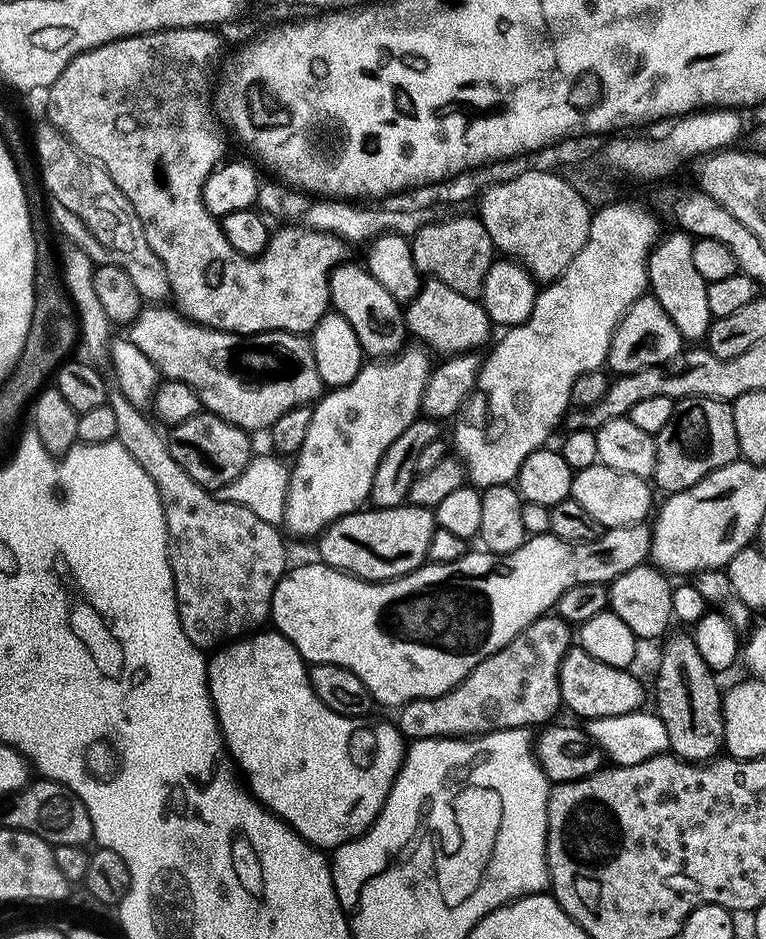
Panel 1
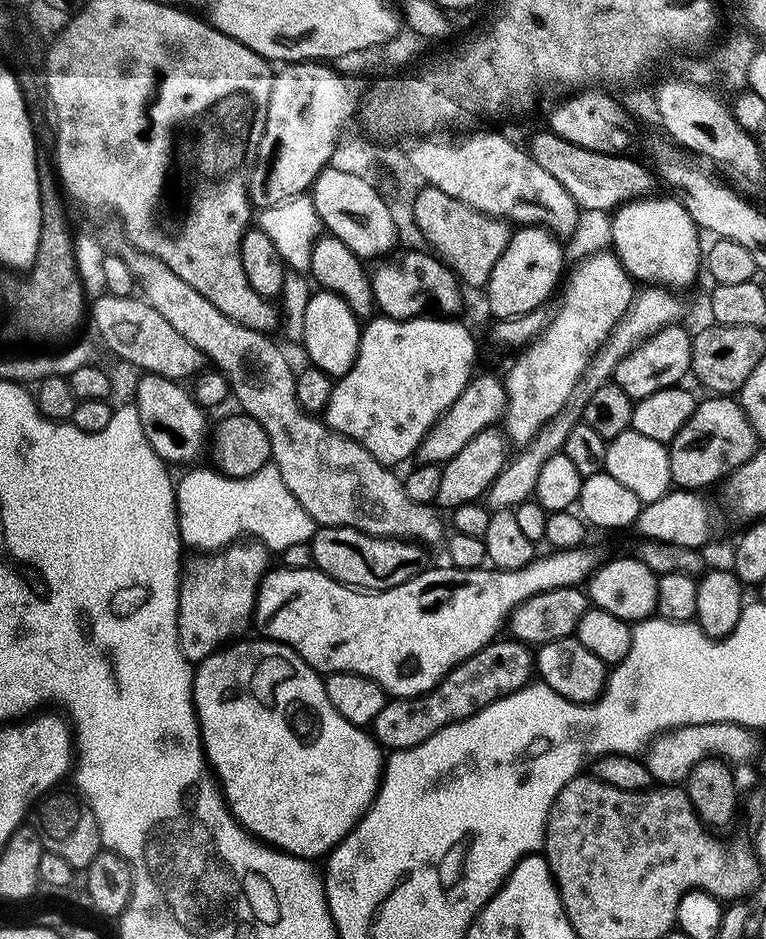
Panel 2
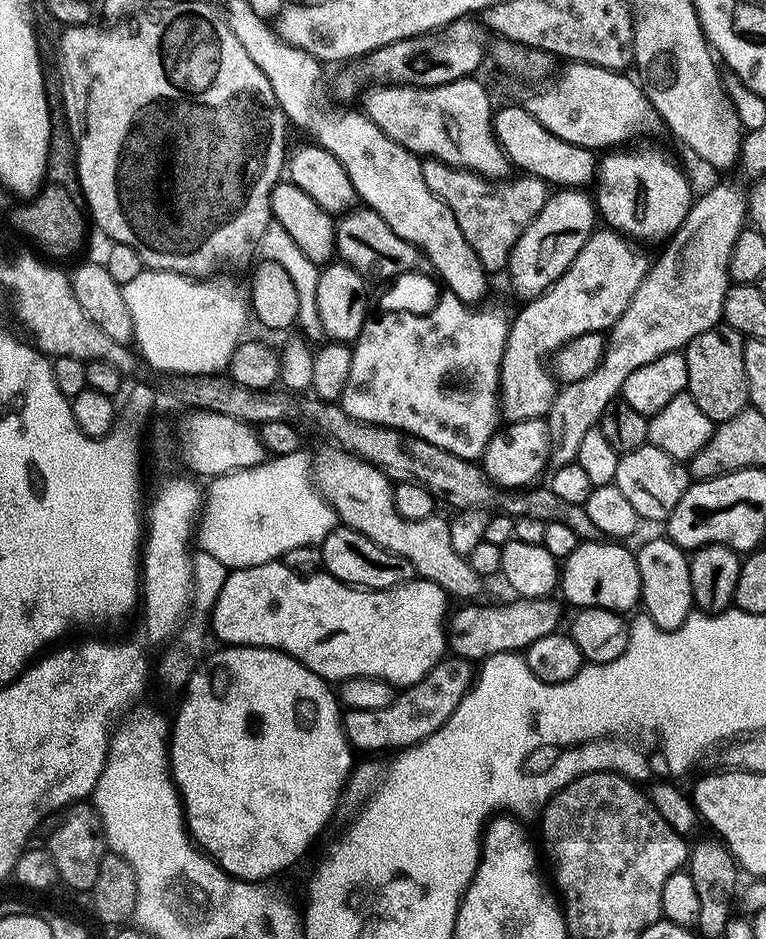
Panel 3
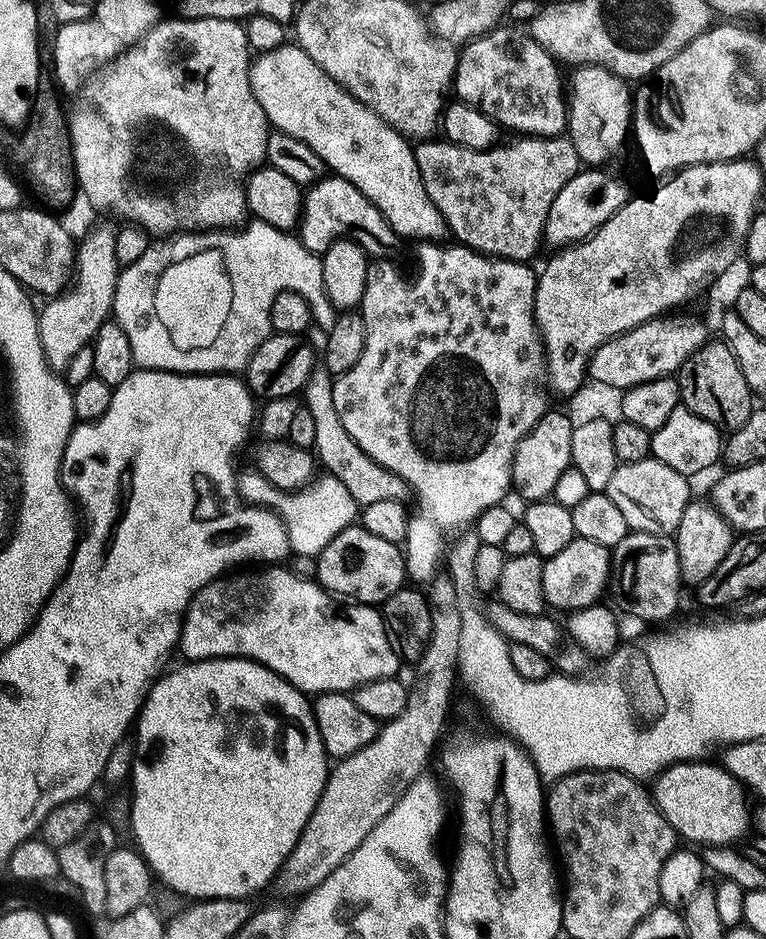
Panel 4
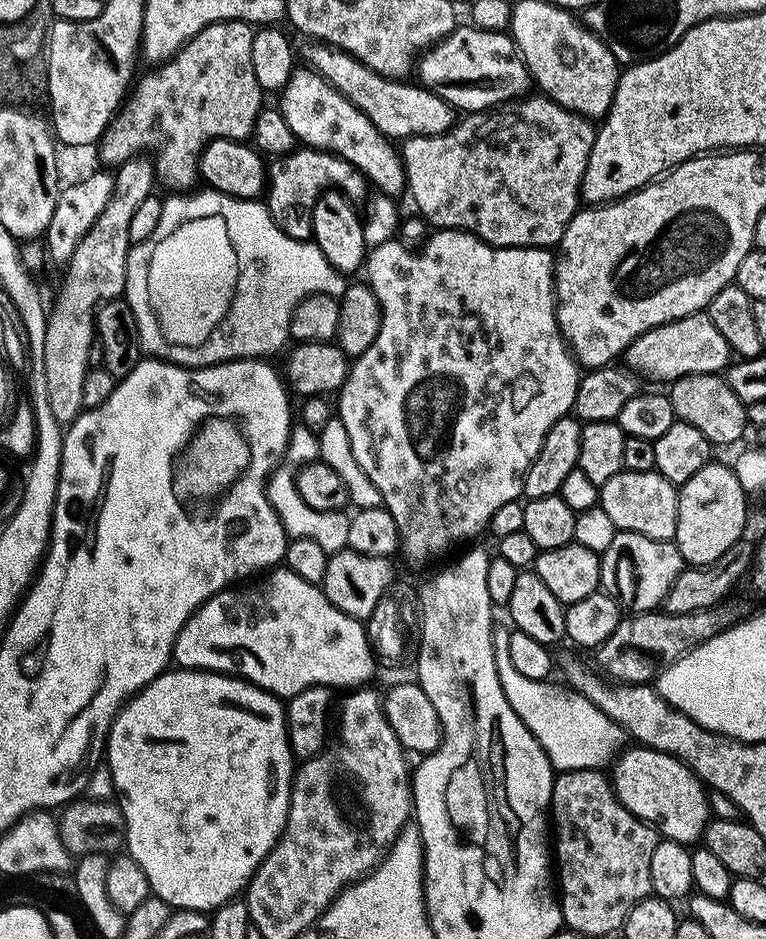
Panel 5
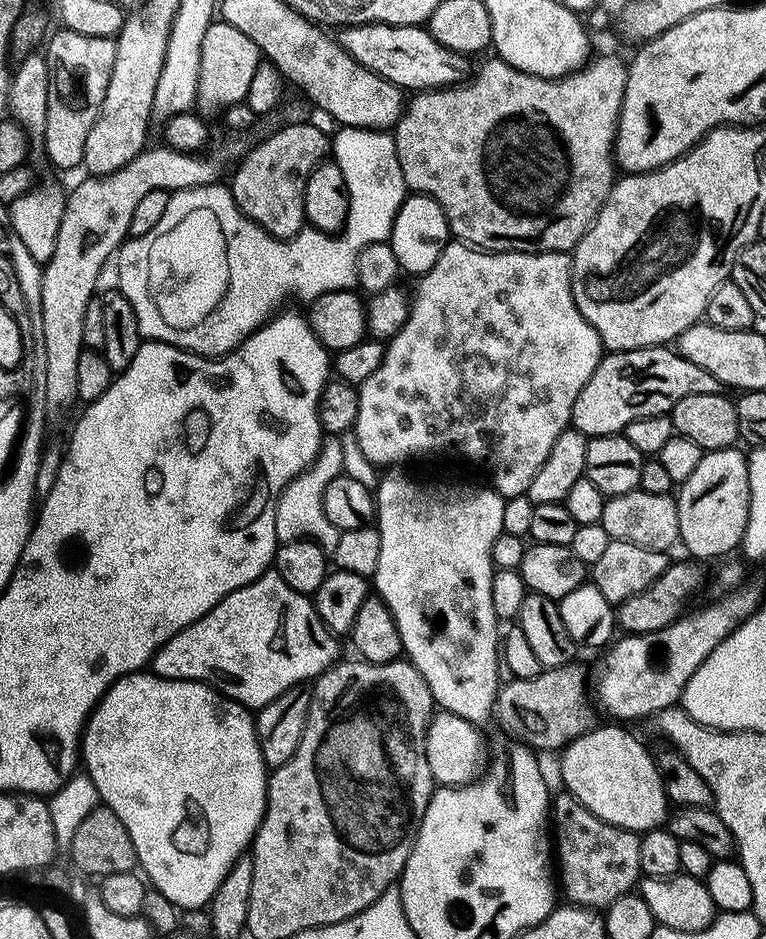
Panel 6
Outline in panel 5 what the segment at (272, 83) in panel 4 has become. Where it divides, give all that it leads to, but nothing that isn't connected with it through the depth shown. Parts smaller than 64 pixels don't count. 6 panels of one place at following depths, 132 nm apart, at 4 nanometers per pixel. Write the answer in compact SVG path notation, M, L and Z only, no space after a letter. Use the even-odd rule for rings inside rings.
M307 66L297 67L278 99L278 109L301 145L341 156L365 176L369 185L385 196L396 198L399 192L405 191L404 164L393 141L380 133L352 102L338 94L338 90L334 90L334 86L330 86L330 82L323 80L317 72Z

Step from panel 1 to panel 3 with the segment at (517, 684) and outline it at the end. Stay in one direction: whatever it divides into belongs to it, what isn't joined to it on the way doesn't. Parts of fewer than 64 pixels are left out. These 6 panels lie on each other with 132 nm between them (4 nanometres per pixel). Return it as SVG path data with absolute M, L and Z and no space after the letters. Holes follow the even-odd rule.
M449 655L438 661L426 674L426 678L410 685L409 688L397 691L390 706L381 706L379 710L347 709L342 719L348 743L357 753L392 751L395 753L397 750L421 744L426 738L430 738L430 734L442 730L442 726L450 722L454 710L458 710L458 702L462 702L462 698L473 683L473 665L458 656Z

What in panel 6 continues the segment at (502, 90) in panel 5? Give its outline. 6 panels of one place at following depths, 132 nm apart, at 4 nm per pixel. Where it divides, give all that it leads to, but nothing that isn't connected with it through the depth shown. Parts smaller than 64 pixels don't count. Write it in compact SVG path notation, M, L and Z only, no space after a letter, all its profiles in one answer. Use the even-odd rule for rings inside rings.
M349 24L334 39L364 68L377 72L401 90L431 90L463 84L473 75L474 64L467 55L436 41L427 27L419 24Z

